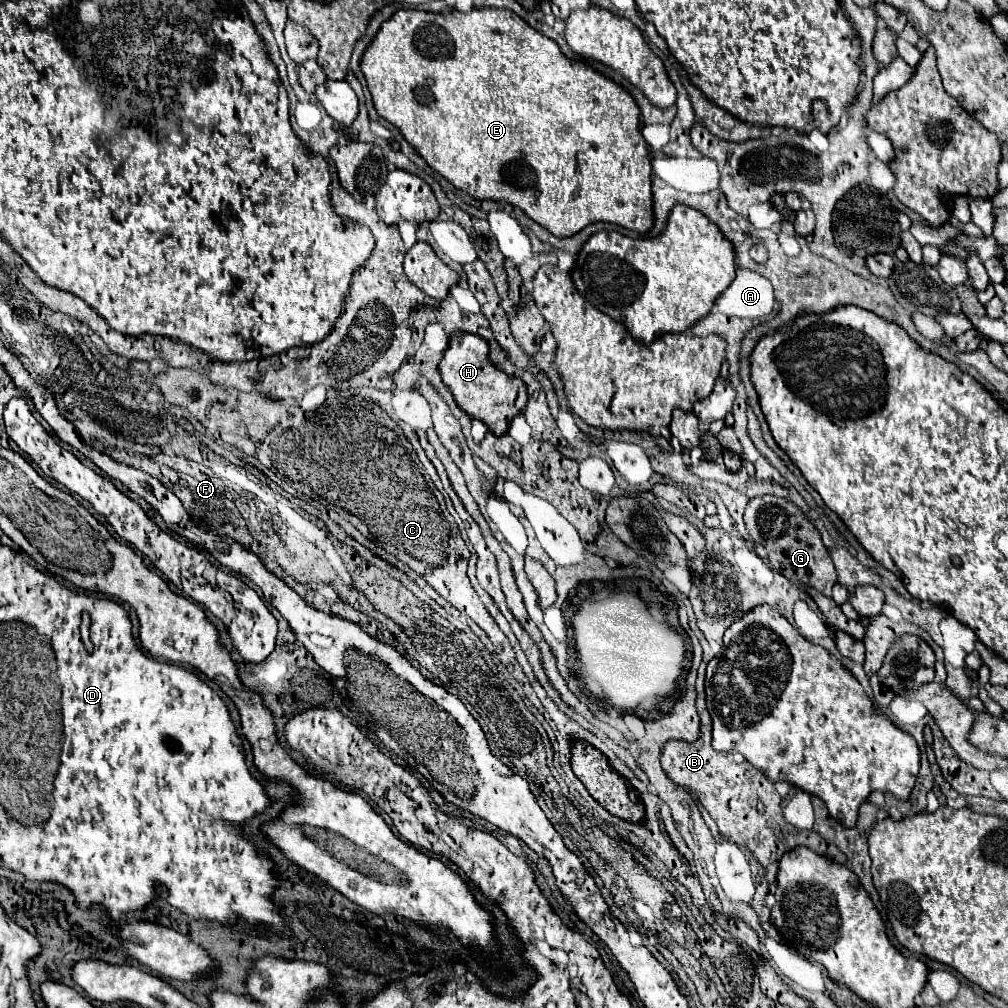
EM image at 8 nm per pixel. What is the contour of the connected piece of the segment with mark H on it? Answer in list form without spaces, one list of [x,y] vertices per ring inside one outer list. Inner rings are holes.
[[[475,334],[451,336],[449,348],[443,354],[439,372],[443,384],[451,390],[457,406],[471,418],[481,420],[495,436],[503,436],[509,428],[513,416],[521,412],[527,404],[527,388],[519,378],[509,378],[505,372],[499,372],[487,358],[487,342]]]

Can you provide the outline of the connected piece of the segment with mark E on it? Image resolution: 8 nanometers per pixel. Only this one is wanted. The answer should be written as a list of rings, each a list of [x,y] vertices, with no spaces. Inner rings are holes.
[[[401,8],[381,24],[377,36],[365,48],[361,56],[361,72],[365,74],[377,114],[389,120],[437,174],[447,178],[455,188],[467,192],[469,196],[477,200],[507,200],[511,206],[521,208],[537,224],[561,238],[577,234],[591,222],[613,222],[635,232],[647,232],[651,228],[651,158],[641,136],[639,108],[635,100],[621,86],[597,74],[593,68],[567,60],[553,40],[533,30],[511,10],[473,8],[469,12],[423,12]]]

